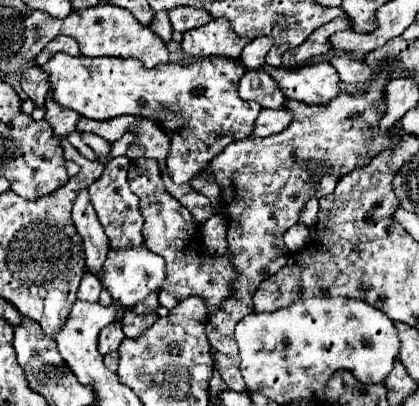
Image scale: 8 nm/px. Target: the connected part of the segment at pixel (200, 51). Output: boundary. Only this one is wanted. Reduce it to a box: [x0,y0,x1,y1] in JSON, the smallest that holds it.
[182,21,248,59]

